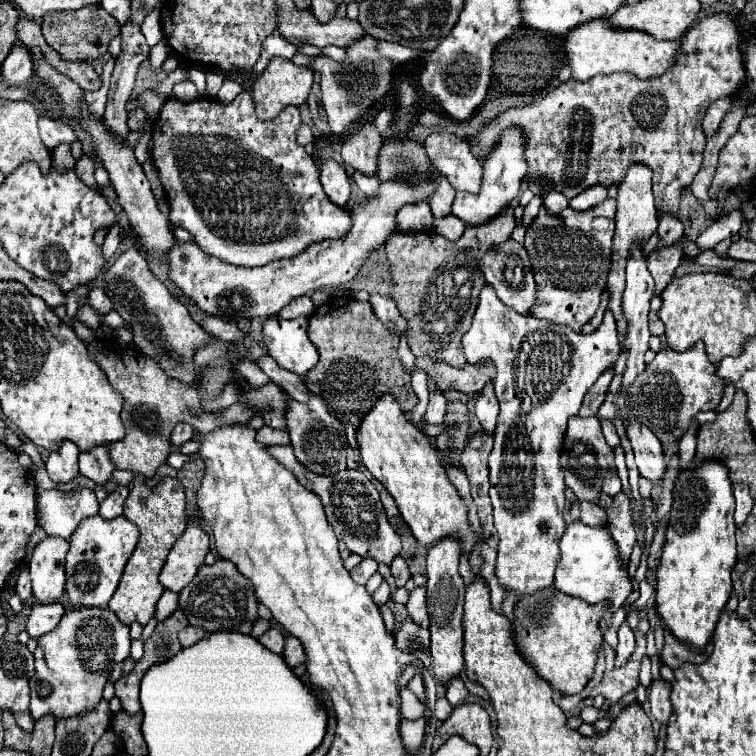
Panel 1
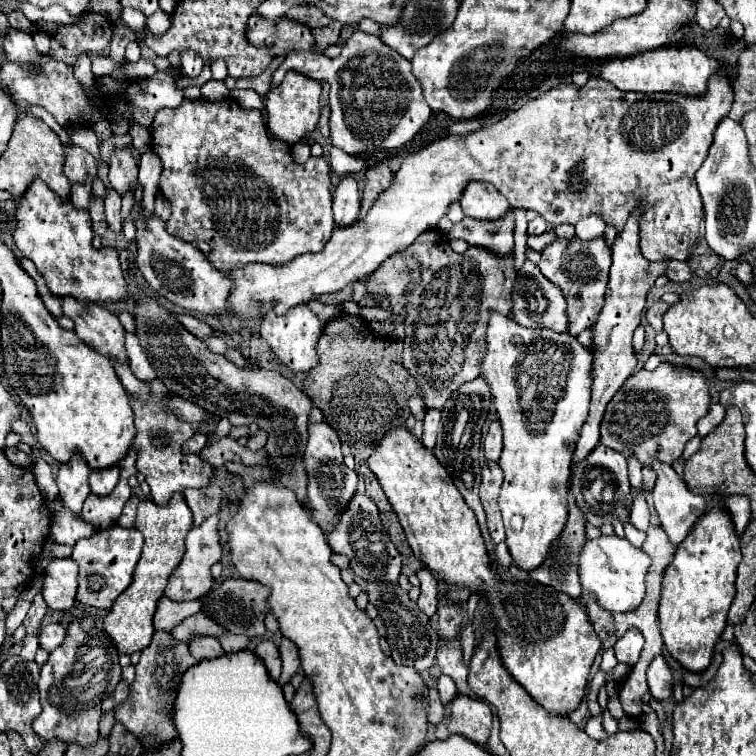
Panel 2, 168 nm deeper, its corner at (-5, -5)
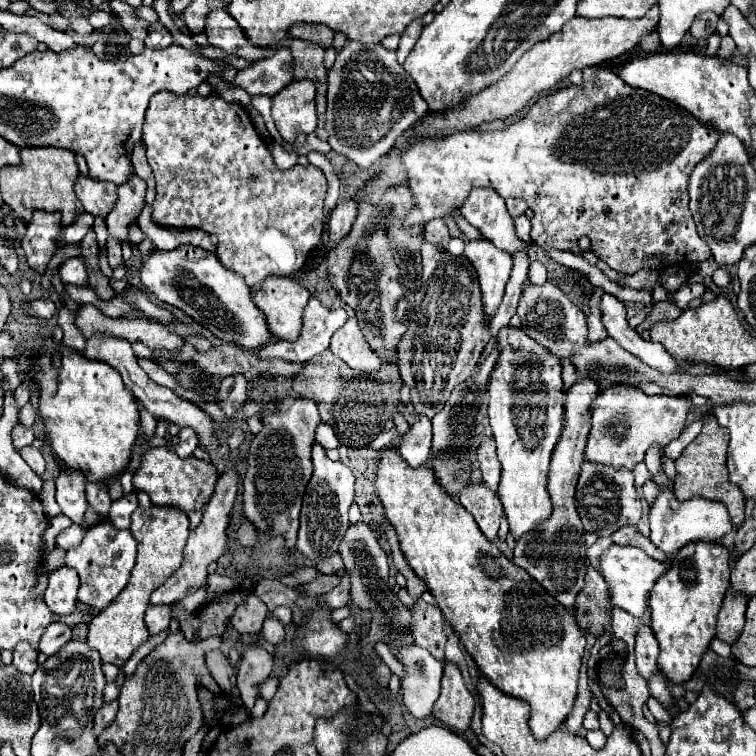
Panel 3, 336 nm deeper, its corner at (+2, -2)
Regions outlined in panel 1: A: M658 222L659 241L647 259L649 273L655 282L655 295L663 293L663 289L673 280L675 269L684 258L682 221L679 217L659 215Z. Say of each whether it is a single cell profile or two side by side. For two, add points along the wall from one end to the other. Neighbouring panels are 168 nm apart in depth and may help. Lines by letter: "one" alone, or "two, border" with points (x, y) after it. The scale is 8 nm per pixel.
A: two, border (682, 238), (668, 245), (654, 251)

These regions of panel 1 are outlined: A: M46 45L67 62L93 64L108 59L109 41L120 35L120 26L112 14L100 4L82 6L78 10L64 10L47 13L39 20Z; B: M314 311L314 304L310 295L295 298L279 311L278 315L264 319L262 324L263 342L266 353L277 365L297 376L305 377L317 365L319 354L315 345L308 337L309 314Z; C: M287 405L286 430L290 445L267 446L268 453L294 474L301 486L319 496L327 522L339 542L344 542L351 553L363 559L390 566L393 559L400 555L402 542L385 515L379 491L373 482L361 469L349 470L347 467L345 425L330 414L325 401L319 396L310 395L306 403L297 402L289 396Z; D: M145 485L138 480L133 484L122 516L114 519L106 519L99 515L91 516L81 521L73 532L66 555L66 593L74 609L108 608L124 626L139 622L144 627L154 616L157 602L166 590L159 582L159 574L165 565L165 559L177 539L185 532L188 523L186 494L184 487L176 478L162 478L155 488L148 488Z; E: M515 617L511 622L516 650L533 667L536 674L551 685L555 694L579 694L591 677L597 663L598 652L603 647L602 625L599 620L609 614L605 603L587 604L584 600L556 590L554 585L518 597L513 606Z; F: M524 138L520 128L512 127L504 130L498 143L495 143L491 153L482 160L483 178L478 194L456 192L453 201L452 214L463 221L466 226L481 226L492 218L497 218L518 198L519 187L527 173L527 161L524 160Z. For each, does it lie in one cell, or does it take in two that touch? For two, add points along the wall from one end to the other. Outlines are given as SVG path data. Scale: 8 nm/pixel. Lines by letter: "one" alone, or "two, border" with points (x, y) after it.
A: one
B: two, border (308, 314), (298, 314), (292, 318), (283, 318), (277, 315)
C: two, border (291, 445), (294, 456), (314, 473), (331, 475), (345, 468), (347, 469)
D: two, border (123, 515), (136, 526), (139, 534), (116, 588), (107, 602), (107, 607)
E: one
F: one

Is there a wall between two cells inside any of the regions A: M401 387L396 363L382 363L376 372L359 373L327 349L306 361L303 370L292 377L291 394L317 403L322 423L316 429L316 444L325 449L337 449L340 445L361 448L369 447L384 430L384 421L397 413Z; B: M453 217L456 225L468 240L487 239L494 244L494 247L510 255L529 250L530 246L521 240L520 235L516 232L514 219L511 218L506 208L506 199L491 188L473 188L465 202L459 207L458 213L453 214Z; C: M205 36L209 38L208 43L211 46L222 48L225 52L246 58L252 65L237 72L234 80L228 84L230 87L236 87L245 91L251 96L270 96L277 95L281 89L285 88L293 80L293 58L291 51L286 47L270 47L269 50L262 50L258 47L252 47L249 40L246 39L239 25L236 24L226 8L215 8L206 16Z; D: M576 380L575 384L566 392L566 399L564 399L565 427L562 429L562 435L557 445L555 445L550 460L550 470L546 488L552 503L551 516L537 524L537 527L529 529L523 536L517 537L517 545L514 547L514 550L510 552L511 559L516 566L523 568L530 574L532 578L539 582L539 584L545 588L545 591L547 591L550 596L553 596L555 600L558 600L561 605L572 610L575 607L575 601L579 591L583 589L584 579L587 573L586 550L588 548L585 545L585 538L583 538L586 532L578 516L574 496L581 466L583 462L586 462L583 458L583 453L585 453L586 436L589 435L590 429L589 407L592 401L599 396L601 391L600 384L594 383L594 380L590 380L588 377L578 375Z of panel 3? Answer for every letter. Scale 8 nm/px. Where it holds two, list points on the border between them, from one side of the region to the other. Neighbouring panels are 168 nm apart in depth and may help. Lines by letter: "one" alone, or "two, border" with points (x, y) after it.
A: two, border (322, 423), (326, 423), (333, 430), (339, 445)
B: two, border (457, 213), (476, 227), (484, 238)
C: two, border (278, 46), (271, 55), (252, 63)
D: one

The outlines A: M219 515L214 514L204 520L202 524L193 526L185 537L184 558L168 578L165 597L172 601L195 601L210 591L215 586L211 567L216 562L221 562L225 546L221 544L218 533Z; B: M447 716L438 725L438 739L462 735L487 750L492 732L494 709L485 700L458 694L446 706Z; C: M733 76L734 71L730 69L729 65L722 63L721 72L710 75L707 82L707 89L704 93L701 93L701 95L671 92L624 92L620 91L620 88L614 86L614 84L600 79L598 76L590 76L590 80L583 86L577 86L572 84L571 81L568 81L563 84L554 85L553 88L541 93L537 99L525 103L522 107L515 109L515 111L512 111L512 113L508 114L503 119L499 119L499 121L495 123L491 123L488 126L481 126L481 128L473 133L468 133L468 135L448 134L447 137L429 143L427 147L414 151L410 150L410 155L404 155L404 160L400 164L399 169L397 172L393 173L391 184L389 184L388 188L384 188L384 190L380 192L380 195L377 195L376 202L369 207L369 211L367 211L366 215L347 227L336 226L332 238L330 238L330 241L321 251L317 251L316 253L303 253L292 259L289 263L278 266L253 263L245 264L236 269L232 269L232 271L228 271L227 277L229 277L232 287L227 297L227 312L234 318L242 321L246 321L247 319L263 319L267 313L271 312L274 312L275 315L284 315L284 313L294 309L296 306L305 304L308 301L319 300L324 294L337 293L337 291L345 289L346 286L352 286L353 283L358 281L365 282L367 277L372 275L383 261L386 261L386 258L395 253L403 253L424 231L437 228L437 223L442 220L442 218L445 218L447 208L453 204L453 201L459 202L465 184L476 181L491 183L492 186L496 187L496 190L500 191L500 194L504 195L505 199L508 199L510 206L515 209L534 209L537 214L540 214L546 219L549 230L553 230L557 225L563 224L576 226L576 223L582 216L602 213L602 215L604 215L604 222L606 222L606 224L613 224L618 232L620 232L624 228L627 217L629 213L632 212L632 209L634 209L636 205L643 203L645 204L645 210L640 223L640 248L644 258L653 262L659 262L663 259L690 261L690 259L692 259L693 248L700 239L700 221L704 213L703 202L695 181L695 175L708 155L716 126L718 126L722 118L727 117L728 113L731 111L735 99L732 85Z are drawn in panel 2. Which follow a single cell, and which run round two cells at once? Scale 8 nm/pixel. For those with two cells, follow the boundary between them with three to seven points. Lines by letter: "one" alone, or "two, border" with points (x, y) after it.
A: one
B: one
C: one

